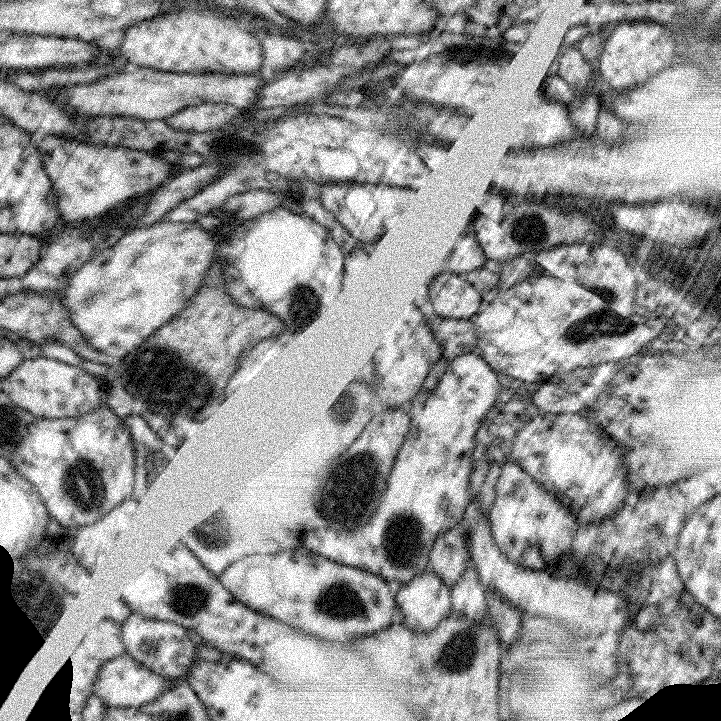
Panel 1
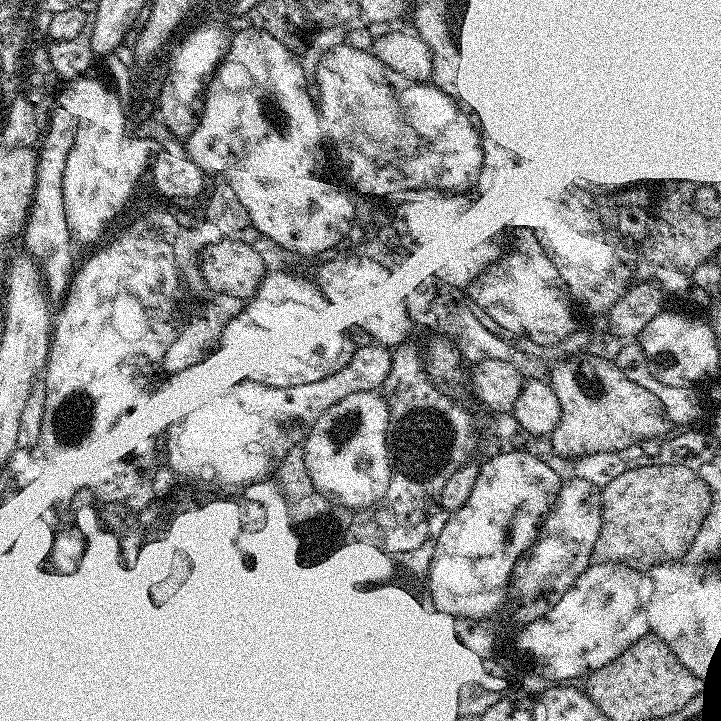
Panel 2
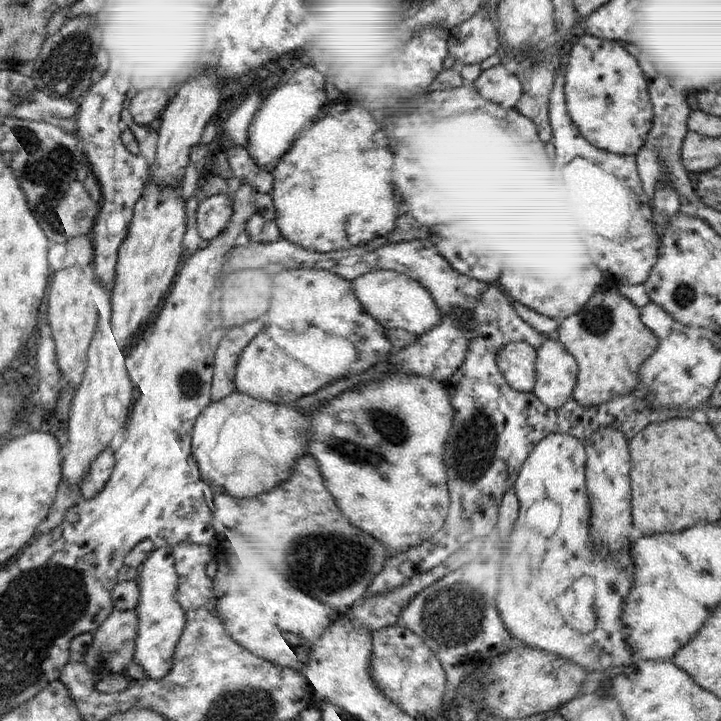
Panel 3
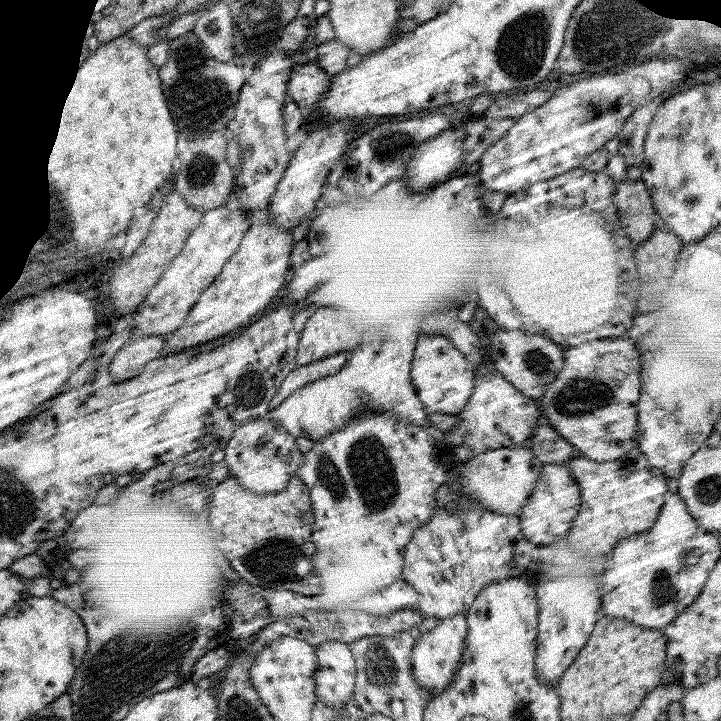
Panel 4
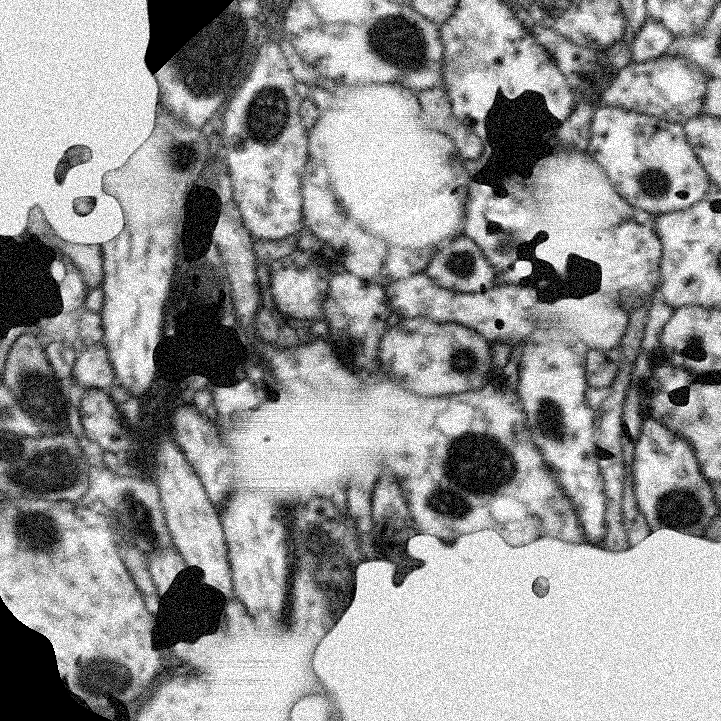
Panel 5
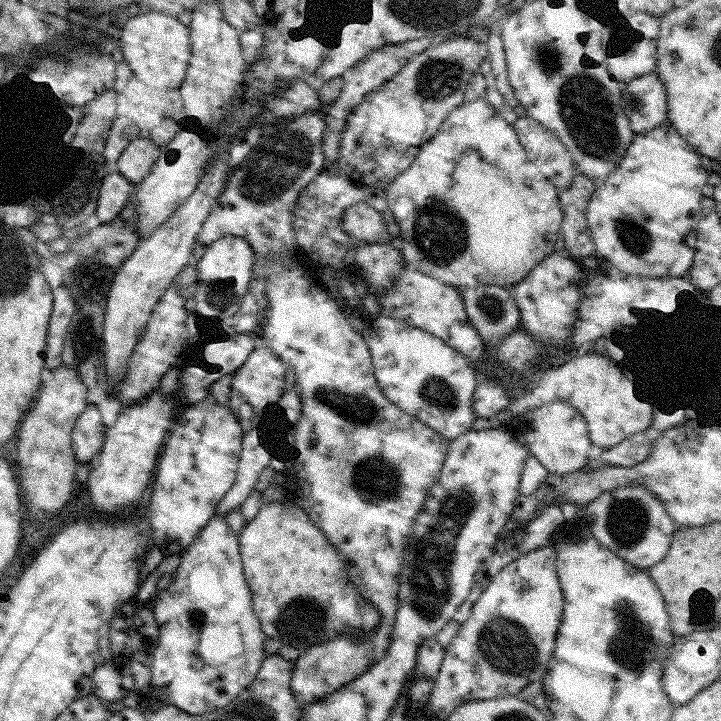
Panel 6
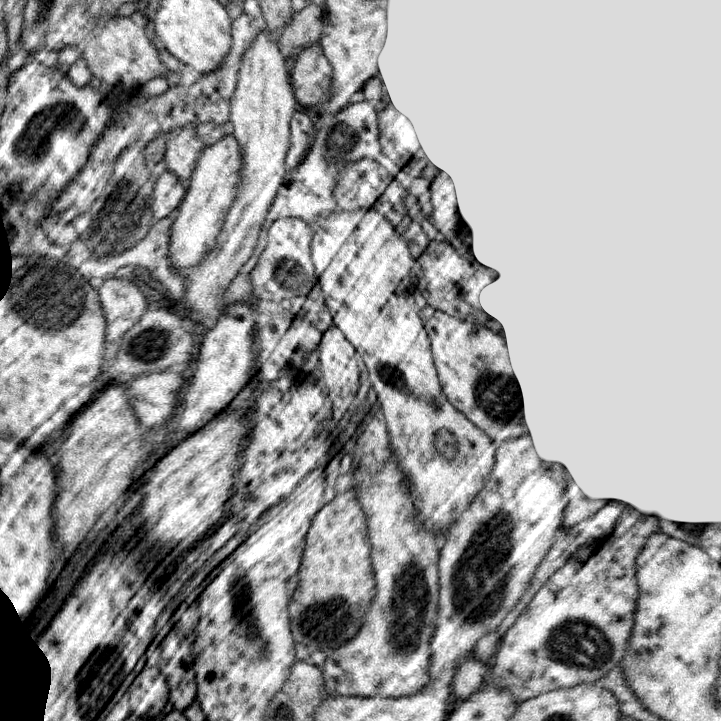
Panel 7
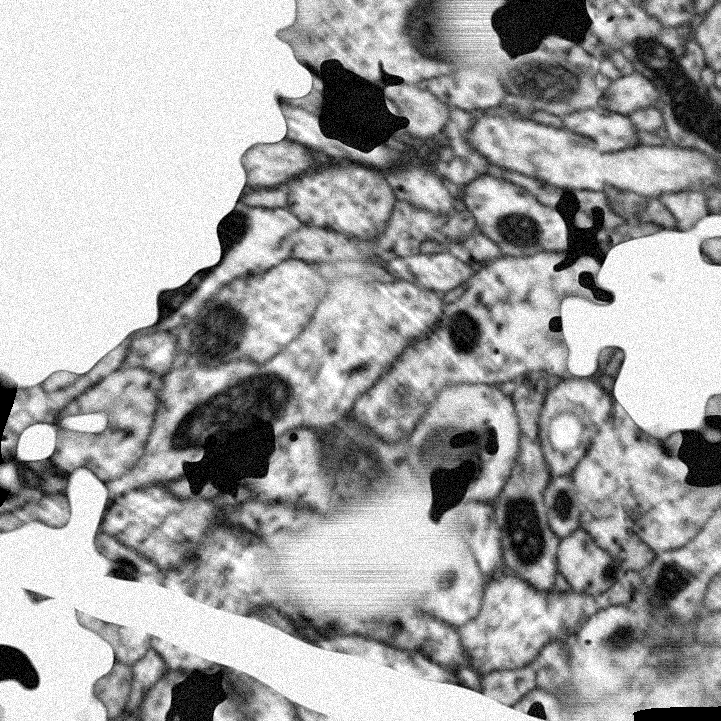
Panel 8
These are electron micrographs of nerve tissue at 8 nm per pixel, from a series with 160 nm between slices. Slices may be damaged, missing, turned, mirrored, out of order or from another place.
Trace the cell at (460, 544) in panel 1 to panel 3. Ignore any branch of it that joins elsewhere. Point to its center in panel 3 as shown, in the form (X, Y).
(517, 364)

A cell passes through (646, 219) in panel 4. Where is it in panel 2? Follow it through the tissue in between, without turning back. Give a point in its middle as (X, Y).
(406, 54)

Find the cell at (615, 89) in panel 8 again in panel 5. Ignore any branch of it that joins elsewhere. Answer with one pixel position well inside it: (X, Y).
(94, 369)

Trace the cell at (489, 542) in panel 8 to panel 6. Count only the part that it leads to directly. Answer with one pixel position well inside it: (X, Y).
(489, 398)

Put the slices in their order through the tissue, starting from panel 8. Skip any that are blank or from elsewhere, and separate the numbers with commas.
8, 7, 6, 5, 4, 3, 2, 1

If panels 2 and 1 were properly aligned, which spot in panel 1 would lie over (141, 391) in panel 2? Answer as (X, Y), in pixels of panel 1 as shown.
(283, 188)

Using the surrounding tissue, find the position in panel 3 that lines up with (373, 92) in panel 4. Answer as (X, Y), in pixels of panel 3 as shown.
(193, 85)

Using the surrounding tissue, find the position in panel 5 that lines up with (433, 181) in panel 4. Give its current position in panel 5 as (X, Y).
(253, 280)

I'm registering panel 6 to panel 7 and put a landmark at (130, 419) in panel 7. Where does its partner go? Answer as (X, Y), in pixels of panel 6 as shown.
(64, 435)

